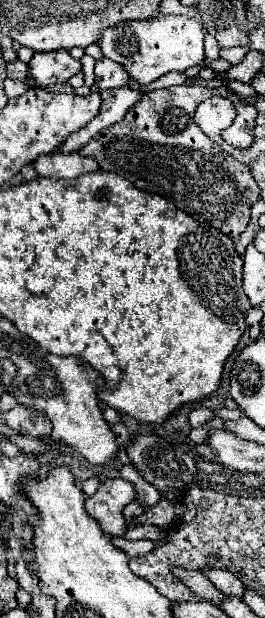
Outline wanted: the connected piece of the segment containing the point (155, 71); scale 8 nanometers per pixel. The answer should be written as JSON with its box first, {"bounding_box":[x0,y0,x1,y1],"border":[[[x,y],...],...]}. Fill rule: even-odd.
{"bounding_box":[99,16,205,86],"border":[[[157,16],[153,20],[125,20],[115,28],[105,28],[99,46],[105,58],[125,66],[129,76],[147,86],[167,72],[185,72],[191,66],[205,62],[203,52],[205,28],[199,20],[187,16]]]}

